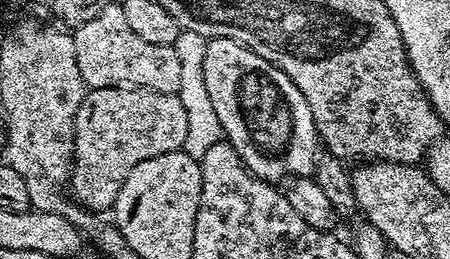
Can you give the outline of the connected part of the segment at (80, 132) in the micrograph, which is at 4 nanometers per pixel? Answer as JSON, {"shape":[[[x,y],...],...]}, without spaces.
{"shape":[[[139,86],[92,88],[82,99],[74,119],[74,163],[70,165],[68,192],[74,203],[95,213],[113,209],[116,198],[132,170],[148,158],[179,151],[187,137],[188,121],[181,98],[173,92],[161,92]]]}

